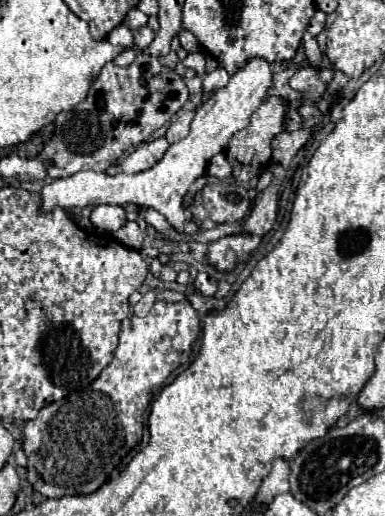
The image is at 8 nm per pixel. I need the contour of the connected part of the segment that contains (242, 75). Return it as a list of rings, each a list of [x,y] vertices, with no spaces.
[[[254,58],[250,60],[242,70],[238,70],[228,86],[216,90],[198,110],[190,124],[190,134],[184,140],[174,142],[164,158],[154,164],[150,170],[138,172],[138,174],[116,174],[108,176],[106,172],[78,172],[68,178],[54,180],[52,184],[46,184],[40,192],[42,196],[42,212],[50,212],[52,208],[84,208],[84,206],[98,206],[98,204],[134,204],[134,206],[150,206],[166,216],[166,220],[174,226],[176,232],[184,232],[184,210],[182,210],[182,198],[188,192],[190,184],[206,172],[208,160],[220,152],[226,150],[230,138],[248,126],[250,114],[262,104],[262,98],[266,90],[272,86],[272,70],[266,60]]]

